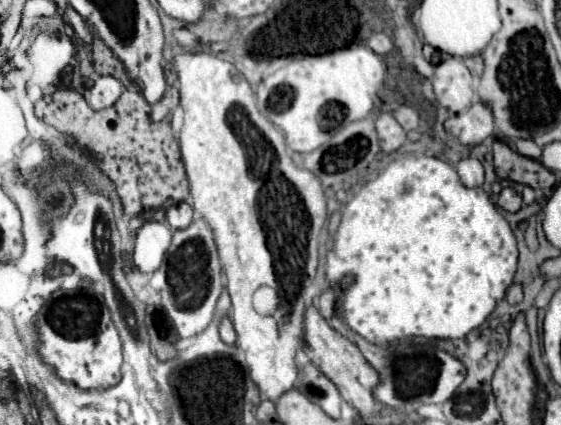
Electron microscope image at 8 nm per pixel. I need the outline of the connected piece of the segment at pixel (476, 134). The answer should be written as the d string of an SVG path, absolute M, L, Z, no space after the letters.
M475 103L467 111L467 115L453 115L445 121L445 131L457 137L461 145L469 145L469 147L475 147L483 143L487 137L491 137L493 127L495 123L491 111L483 103Z

